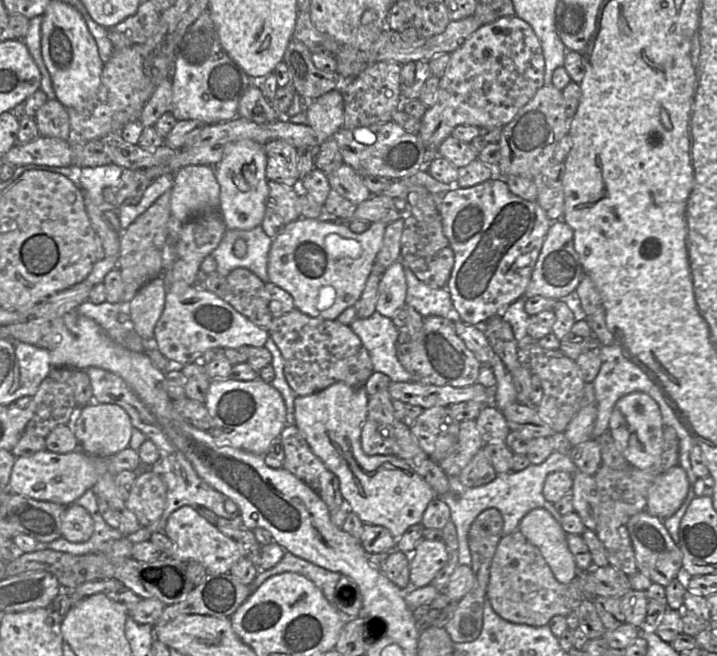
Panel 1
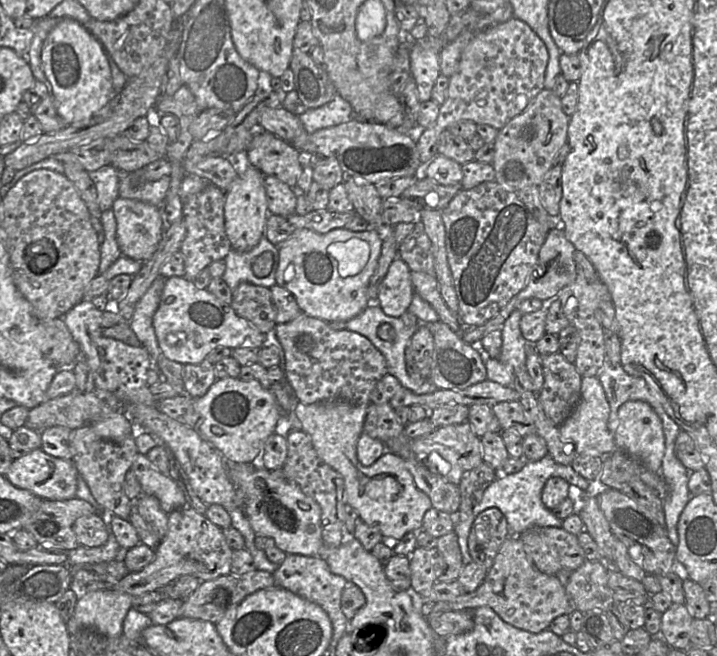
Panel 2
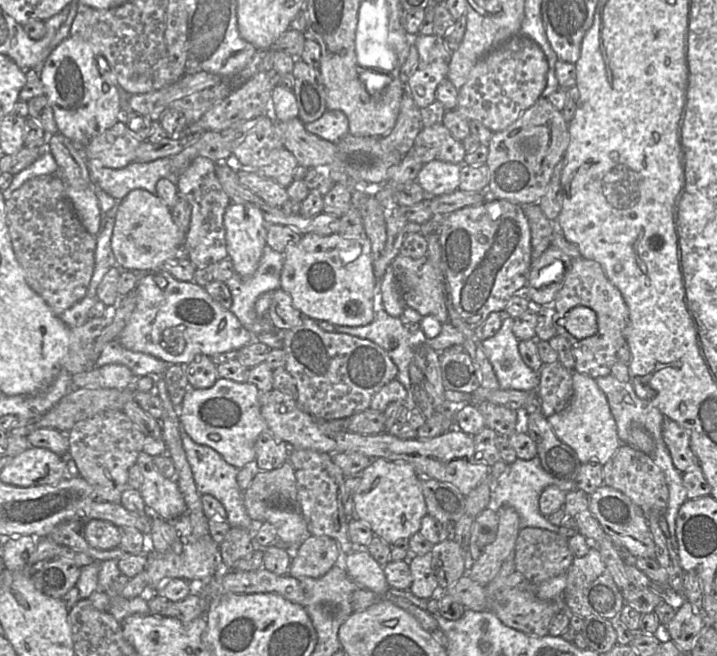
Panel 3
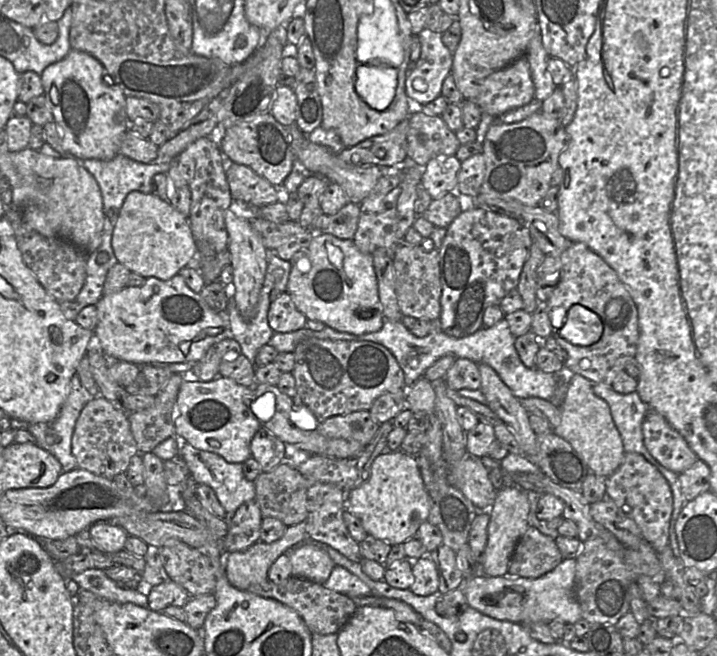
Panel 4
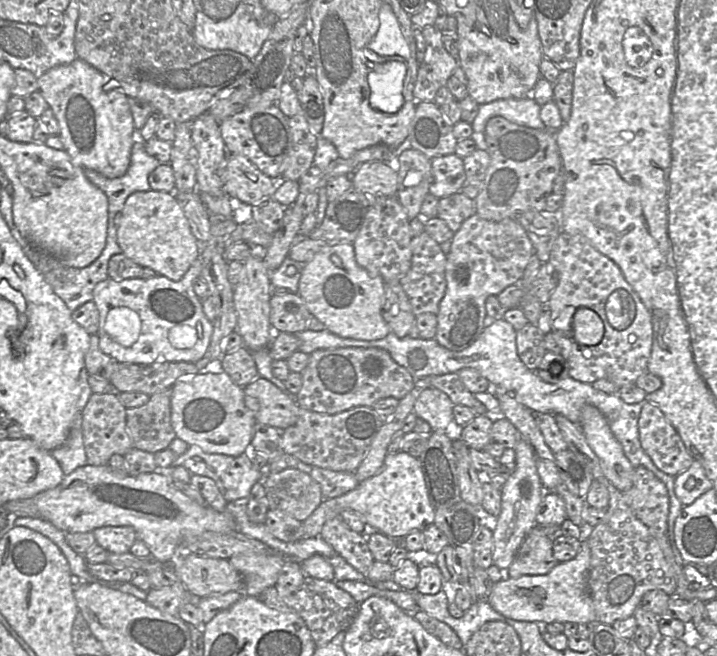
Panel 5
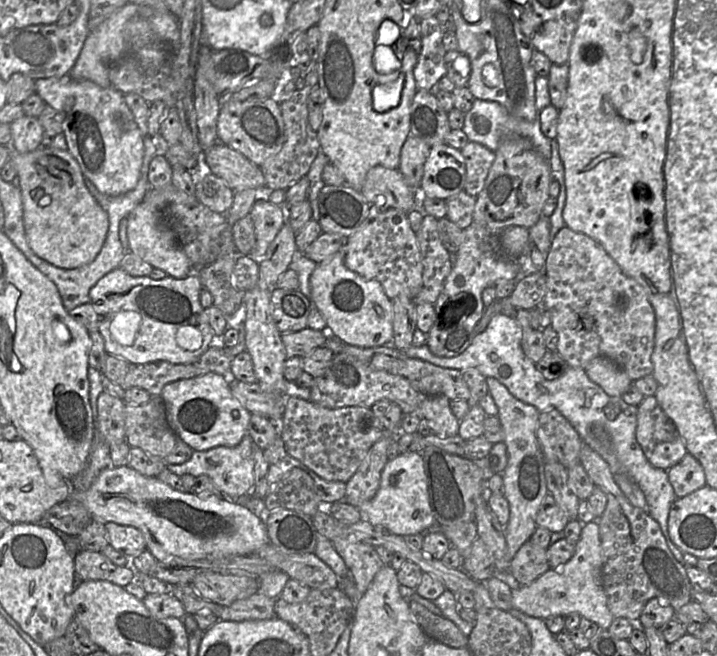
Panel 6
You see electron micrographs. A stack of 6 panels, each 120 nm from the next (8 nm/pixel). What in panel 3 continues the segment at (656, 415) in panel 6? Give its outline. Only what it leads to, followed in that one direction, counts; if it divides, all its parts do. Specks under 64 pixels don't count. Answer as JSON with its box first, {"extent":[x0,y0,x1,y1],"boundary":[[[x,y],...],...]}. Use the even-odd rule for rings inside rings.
{"extent":[662,418,698,473],"boundary":[[[664,418],[662,437],[677,470],[685,473],[698,465],[698,459],[691,447],[690,436],[684,427],[670,418]]]}

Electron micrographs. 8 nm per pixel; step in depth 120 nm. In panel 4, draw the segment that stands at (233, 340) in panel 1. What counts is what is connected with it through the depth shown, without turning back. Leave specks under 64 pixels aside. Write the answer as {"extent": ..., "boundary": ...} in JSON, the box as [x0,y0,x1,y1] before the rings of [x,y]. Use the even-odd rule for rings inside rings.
{"extent":[94,273,232,365],"boundary":[[[178,273],[169,280],[148,277],[141,286],[126,286],[120,291],[103,295],[96,303],[98,323],[94,330],[95,344],[110,360],[125,361],[138,365],[155,363],[196,363],[207,351],[225,338],[232,337],[230,321],[225,312],[213,310],[203,299],[185,283]],[[218,328],[217,335],[208,334],[208,329]]]}

